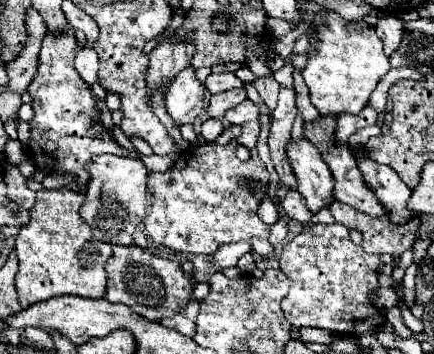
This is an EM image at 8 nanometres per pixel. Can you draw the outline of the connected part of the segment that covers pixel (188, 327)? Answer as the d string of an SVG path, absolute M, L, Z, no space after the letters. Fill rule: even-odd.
M176 315L176 317L170 317L170 319L162 319L160 321L162 325L186 335L186 337L194 337L194 321L182 317L182 315Z

